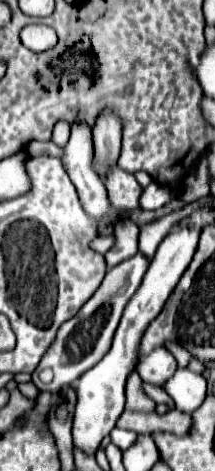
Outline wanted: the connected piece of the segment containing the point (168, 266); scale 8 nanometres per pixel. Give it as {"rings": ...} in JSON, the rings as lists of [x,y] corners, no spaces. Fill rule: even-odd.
{"rings":[[[177,228],[175,232],[171,232],[163,238],[163,242],[159,244],[159,248],[149,264],[149,270],[143,276],[141,286],[137,288],[137,294],[133,294],[133,298],[129,300],[129,306],[125,306],[125,312],[123,312],[121,324],[115,332],[111,350],[105,354],[105,358],[101,362],[97,362],[97,366],[87,370],[75,382],[77,404],[75,404],[75,414],[73,414],[73,444],[81,452],[95,454],[101,440],[105,436],[109,436],[111,430],[115,428],[115,422],[121,416],[123,406],[125,406],[125,382],[137,362],[137,344],[139,344],[145,328],[149,326],[149,322],[153,318],[157,318],[157,314],[161,312],[169,294],[177,286],[181,274],[189,266],[193,254],[195,254],[195,248],[197,248],[197,240],[199,240],[199,230],[195,230],[195,228]]]}

